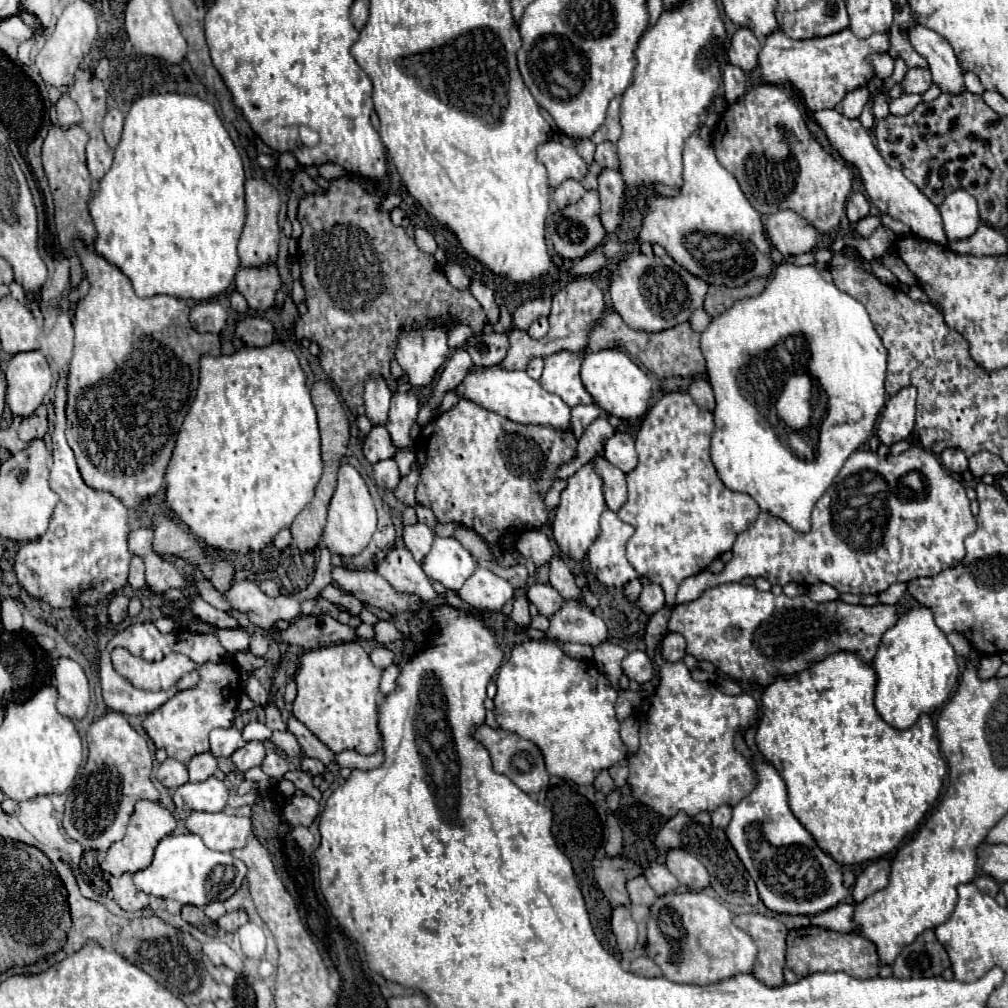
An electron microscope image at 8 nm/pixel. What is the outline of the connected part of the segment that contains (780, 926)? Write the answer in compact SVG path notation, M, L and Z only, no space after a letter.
M744 913L736 915L734 923L746 931L754 943L758 945L758 959L754 967L754 977L768 987L780 987L784 983L784 957L786 957L786 933L788 929L784 923L776 921L774 917Z

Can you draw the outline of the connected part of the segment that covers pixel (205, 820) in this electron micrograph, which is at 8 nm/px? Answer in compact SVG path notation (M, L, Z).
M192 811L186 817L186 827L190 833L202 837L206 847L216 851L240 849L252 835L252 823L248 817L226 813Z

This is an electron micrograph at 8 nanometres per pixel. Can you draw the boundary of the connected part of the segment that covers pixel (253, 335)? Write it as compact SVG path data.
M246 317L244 321L240 321L236 327L236 335L252 347L266 347L276 341L274 325L260 317Z

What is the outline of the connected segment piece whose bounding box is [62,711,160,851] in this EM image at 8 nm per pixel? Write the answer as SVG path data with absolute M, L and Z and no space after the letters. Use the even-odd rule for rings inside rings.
M108 711L104 717L96 719L86 733L86 741L86 767L78 779L78 787L74 787L66 799L62 825L68 837L84 845L84 849L108 851L112 843L124 837L136 801L148 799L160 803L160 793L150 781L154 759L148 751L148 743L130 727L124 715L116 711Z

